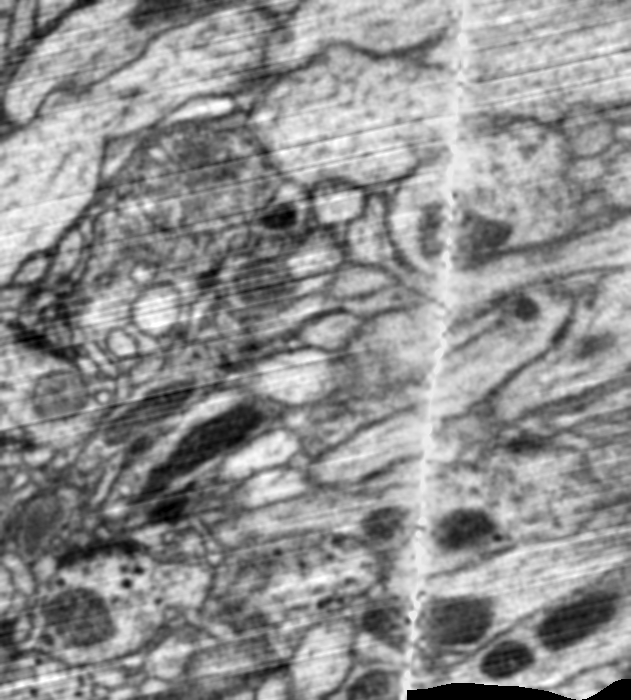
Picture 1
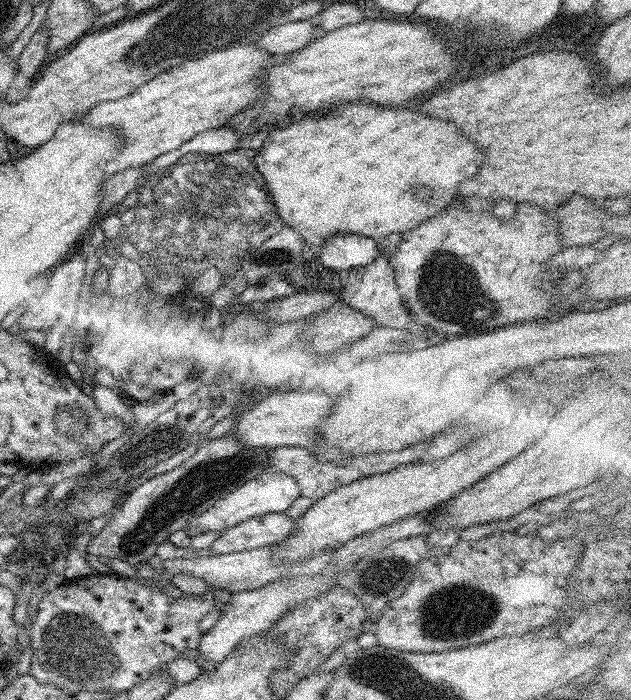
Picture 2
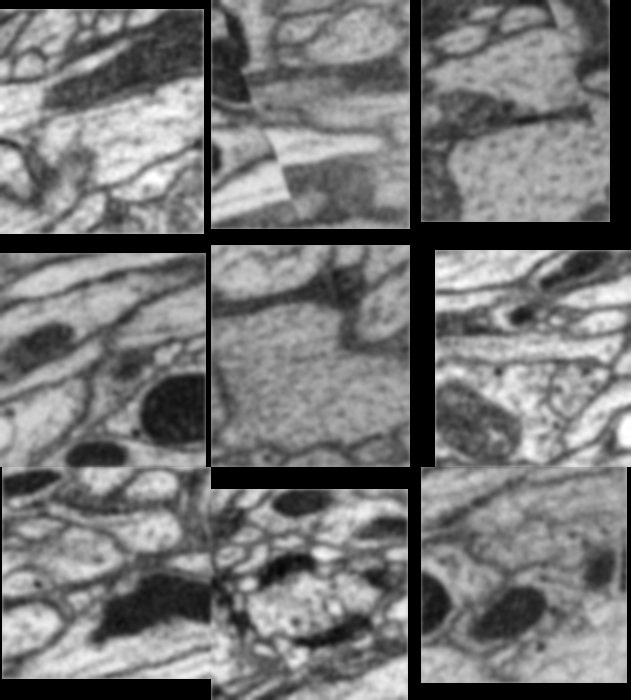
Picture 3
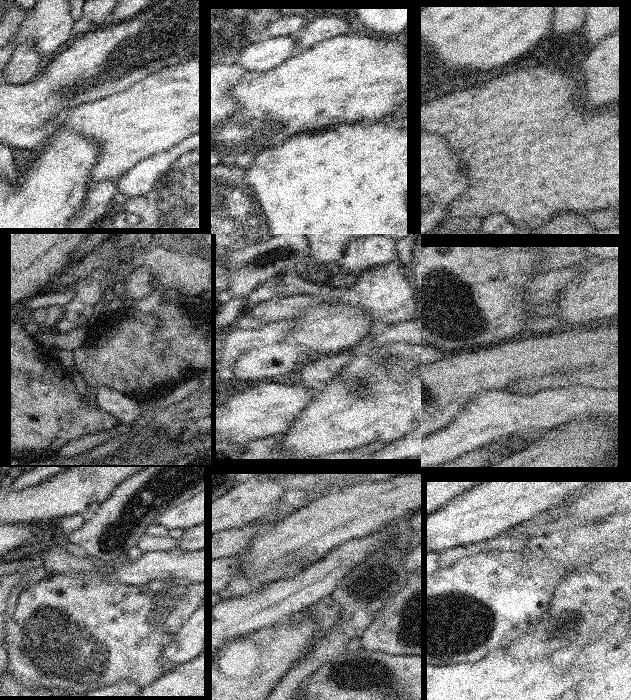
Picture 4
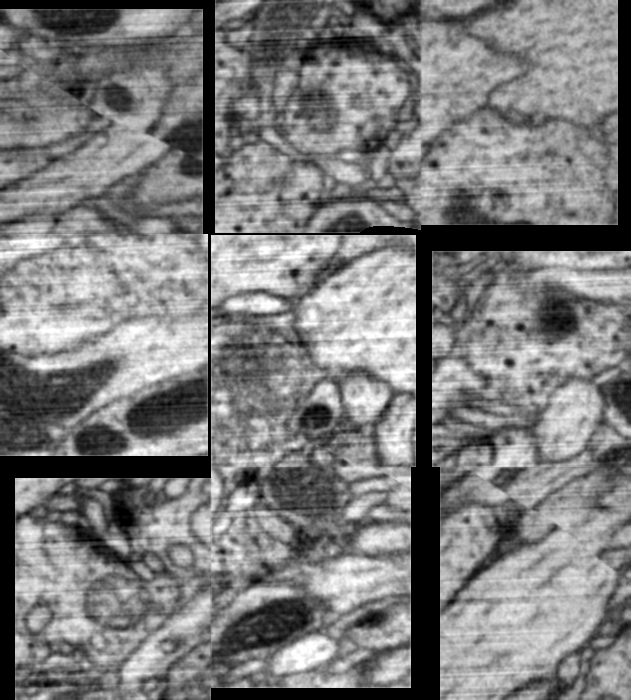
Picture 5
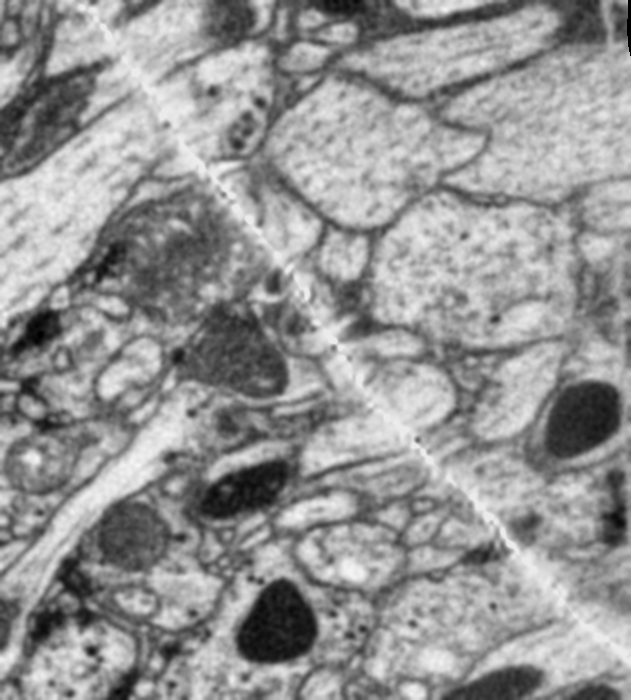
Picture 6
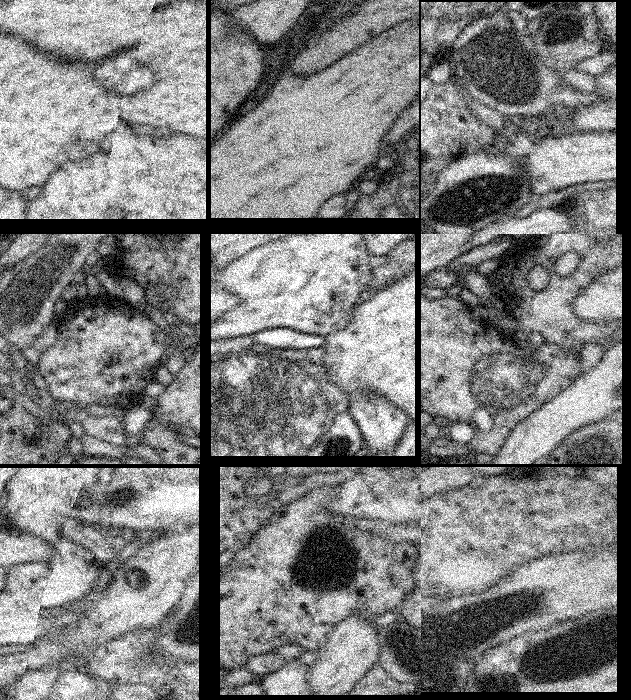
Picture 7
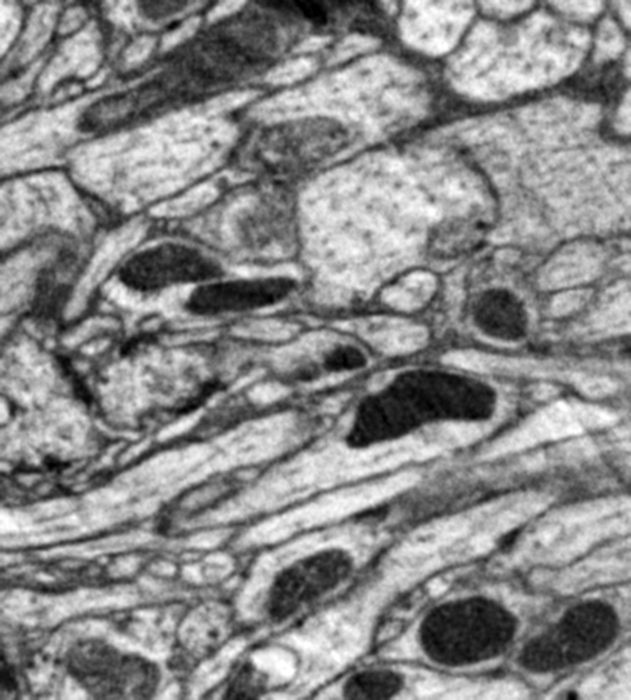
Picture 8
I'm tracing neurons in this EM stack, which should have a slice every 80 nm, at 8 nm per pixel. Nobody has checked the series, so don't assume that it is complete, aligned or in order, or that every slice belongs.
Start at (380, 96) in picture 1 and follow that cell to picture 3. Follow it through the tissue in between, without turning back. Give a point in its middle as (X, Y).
(576, 183)

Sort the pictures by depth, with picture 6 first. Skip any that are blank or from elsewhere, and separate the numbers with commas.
6, 7, 5, 1, 2, 4, 3, 8

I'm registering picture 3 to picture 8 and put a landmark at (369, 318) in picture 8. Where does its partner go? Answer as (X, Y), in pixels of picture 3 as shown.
(111, 517)

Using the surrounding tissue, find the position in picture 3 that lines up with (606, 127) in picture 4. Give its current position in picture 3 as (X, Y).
(388, 358)

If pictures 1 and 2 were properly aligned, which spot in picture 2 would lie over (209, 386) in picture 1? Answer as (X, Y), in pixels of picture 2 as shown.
(223, 423)

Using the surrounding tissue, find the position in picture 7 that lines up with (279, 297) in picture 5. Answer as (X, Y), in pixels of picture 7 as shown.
(299, 332)

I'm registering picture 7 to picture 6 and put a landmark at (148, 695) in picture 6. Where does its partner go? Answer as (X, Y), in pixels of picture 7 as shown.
(170, 387)

